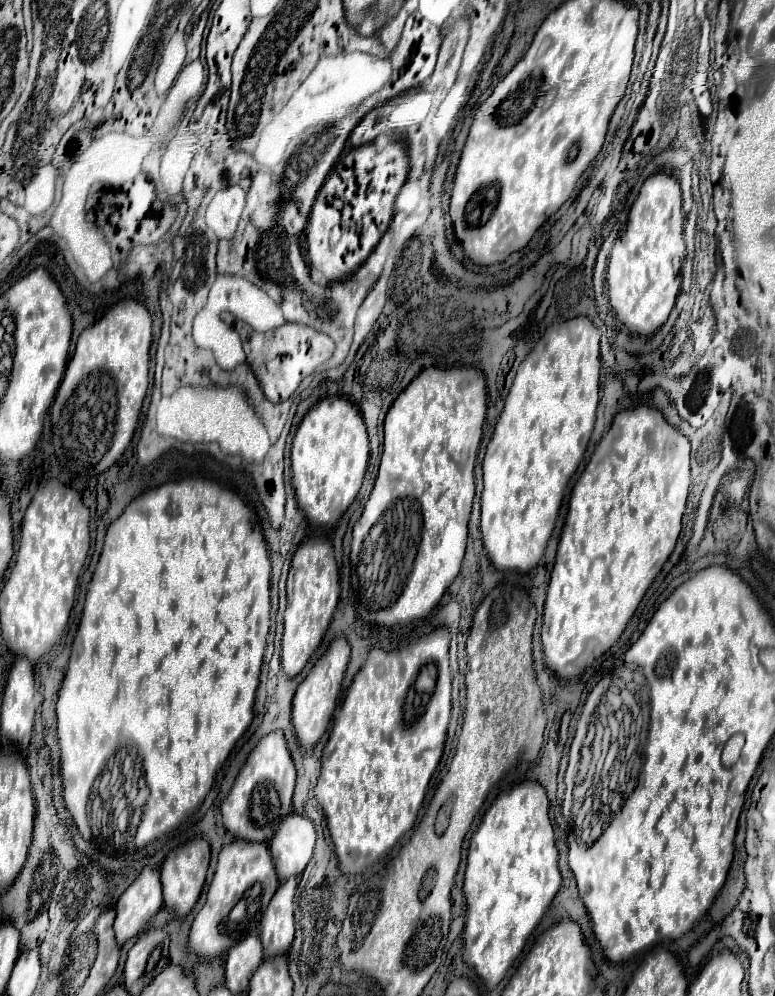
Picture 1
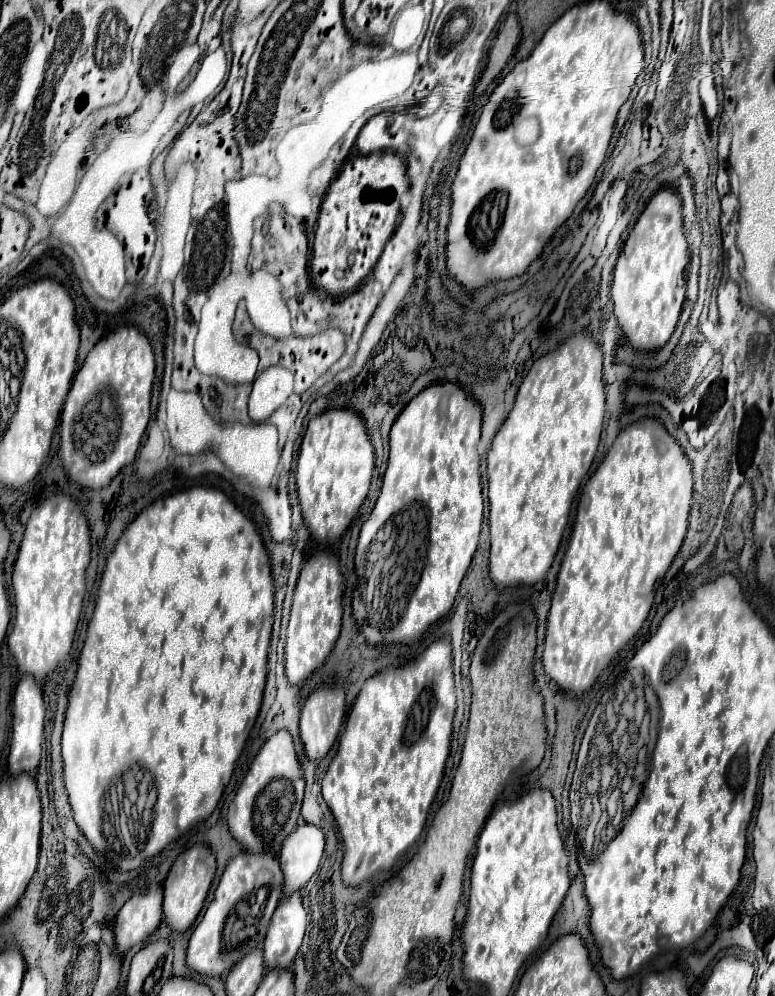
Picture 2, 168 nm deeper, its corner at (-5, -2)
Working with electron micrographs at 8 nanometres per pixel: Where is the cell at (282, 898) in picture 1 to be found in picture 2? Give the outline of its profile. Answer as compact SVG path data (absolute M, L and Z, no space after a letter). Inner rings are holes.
M295 892L279 902L279 908L275 910L265 944L265 966L269 970L273 968L291 968L295 954L301 948L303 936L307 928L307 912L301 904L301 896Z

